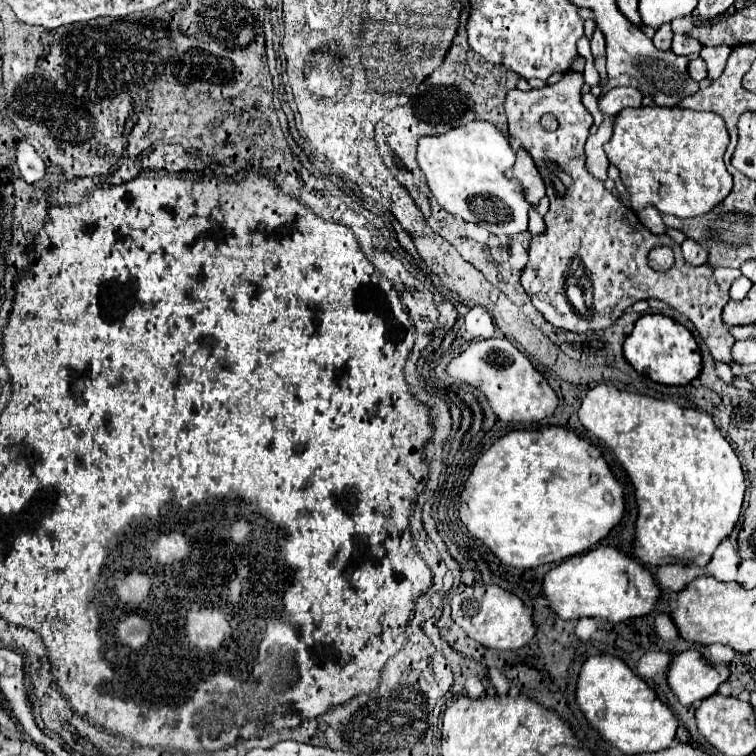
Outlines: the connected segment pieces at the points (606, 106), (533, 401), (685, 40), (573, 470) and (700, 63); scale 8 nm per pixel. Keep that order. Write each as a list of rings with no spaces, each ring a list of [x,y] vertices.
[[[613,87],[597,99],[599,111],[605,117],[615,117],[625,107],[641,107],[643,95],[635,87]]]
[[[483,339],[469,345],[447,365],[447,375],[479,389],[489,401],[493,413],[503,421],[541,421],[557,407],[555,391],[509,339]]]
[[[674,34],[671,49],[677,55],[688,56],[691,53],[700,52],[702,47],[699,41],[687,34]]]
[[[545,427],[545,429],[537,429],[537,431],[509,431],[507,435],[497,439],[487,451],[481,453],[481,457],[477,459],[471,475],[459,494],[459,519],[469,529],[469,533],[475,539],[479,539],[483,545],[487,545],[503,563],[507,563],[511,567],[521,567],[521,569],[539,567],[543,563],[557,563],[561,559],[567,559],[567,557],[587,551],[591,545],[599,543],[611,531],[611,527],[615,527],[619,523],[621,515],[623,515],[623,487],[613,477],[601,451],[595,445],[591,445],[589,441],[577,437],[573,431],[567,431],[563,427]]]
[[[699,57],[695,61],[689,61],[689,67],[687,67],[687,73],[693,81],[701,81],[707,77],[707,67],[705,67],[705,61]]]

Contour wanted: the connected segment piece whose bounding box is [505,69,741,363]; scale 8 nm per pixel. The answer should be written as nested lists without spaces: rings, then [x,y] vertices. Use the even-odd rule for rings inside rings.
[[[573,69],[563,73],[563,79],[555,85],[545,85],[537,91],[521,91],[511,89],[505,97],[505,113],[509,121],[509,135],[519,141],[519,145],[533,157],[545,185],[547,185],[547,197],[551,201],[551,207],[545,215],[547,231],[539,237],[531,239],[529,245],[529,263],[523,269],[521,283],[525,291],[531,295],[533,305],[547,317],[547,321],[555,327],[583,333],[583,331],[597,331],[607,329],[611,323],[615,323],[623,311],[633,305],[639,299],[661,299],[673,309],[677,309],[681,315],[691,319],[695,329],[699,331],[699,337],[709,347],[709,353],[715,361],[731,363],[731,345],[735,339],[731,337],[729,329],[725,327],[721,319],[721,311],[729,301],[729,287],[731,283],[741,277],[739,269],[725,269],[725,267],[707,267],[699,265],[693,267],[683,261],[681,247],[671,241],[667,235],[653,235],[649,229],[643,227],[635,211],[619,203],[609,191],[605,191],[603,183],[593,179],[585,169],[585,141],[589,135],[589,127],[593,125],[593,115],[587,111],[587,107],[581,101],[581,89],[585,85],[583,73],[577,73]],[[543,113],[553,113],[559,121],[557,131],[545,131],[539,123]],[[657,245],[667,245],[675,253],[675,263],[669,271],[655,271],[649,267],[649,251]]]

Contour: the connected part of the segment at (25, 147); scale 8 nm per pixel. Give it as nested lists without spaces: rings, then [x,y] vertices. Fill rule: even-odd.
[[[17,141],[17,169],[27,183],[35,183],[45,175],[45,163],[27,141]]]

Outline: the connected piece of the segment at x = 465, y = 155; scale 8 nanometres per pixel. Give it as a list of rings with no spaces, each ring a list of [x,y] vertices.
[[[471,121],[453,127],[443,135],[419,139],[417,163],[437,203],[453,217],[481,225],[497,237],[517,235],[527,229],[527,213],[531,205],[525,203],[519,183],[505,177],[505,171],[515,163],[515,153],[493,123]]]

